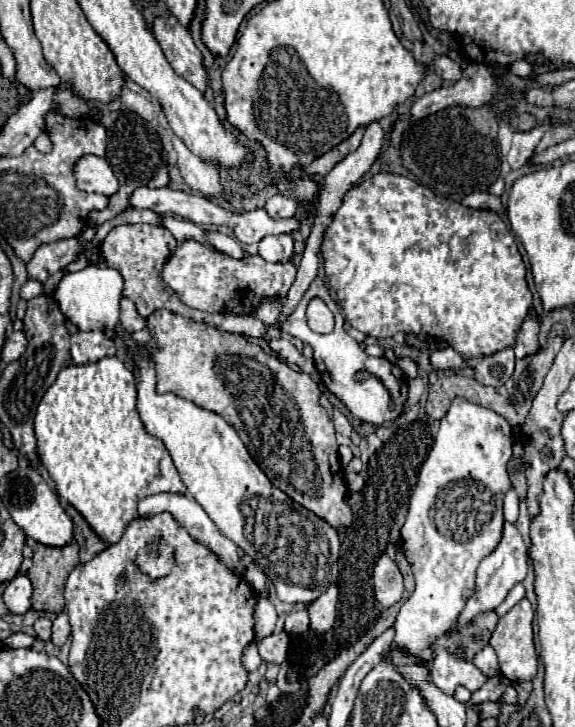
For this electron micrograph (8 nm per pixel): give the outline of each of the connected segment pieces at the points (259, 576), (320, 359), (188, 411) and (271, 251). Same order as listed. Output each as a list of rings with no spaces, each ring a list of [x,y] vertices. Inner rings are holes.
[[[256,565],[256,567],[248,569],[248,571],[244,573],[244,579],[252,585],[252,589],[254,589],[256,593],[260,593],[260,591],[262,591],[262,587],[268,583],[268,577],[266,577],[266,573],[262,571],[262,567],[260,567],[260,565]]]
[[[316,277],[316,279],[312,281],[310,289],[308,289],[308,291],[304,293],[304,297],[300,299],[300,303],[296,305],[296,309],[294,309],[284,321],[280,321],[282,301],[284,301],[282,297],[268,297],[268,299],[262,299],[262,301],[250,311],[250,315],[252,315],[252,317],[258,317],[268,329],[278,329],[278,331],[282,331],[282,333],[286,333],[286,335],[292,335],[292,337],[298,337],[300,341],[306,341],[306,343],[314,349],[314,365],[316,365],[316,369],[320,371],[322,383],[328,387],[330,393],[334,393],[334,395],[348,407],[348,411],[350,411],[356,419],[366,421],[366,423],[372,423],[372,425],[382,425],[382,423],[386,423],[386,421],[394,421],[394,419],[402,413],[402,407],[404,407],[404,403],[406,403],[406,393],[408,393],[406,377],[404,377],[402,373],[394,377],[394,373],[392,373],[394,365],[392,365],[386,357],[370,357],[370,355],[366,355],[364,349],[360,347],[360,343],[358,343],[356,339],[352,339],[352,337],[344,331],[344,315],[342,315],[342,311],[338,309],[338,305],[332,301],[330,291],[328,291],[328,285],[326,285],[320,277]],[[314,297],[320,297],[320,299],[328,305],[328,309],[334,313],[334,317],[336,317],[336,327],[334,327],[334,331],[328,333],[328,335],[314,333],[314,331],[310,331],[310,327],[306,325],[306,307],[308,307],[308,303],[310,303]],[[358,371],[366,371],[366,373],[370,373],[372,377],[378,377],[378,379],[384,383],[384,387],[386,387],[388,393],[390,393],[392,409],[384,409],[380,415],[376,415],[374,411],[368,411],[368,409],[360,409],[360,397],[356,399],[356,397],[354,397],[354,391],[352,391],[352,389],[354,389],[354,377],[356,377]]]
[[[128,345],[126,351],[132,353],[132,371],[138,387],[138,413],[146,433],[158,437],[166,445],[188,495],[202,505],[222,535],[232,539],[250,557],[258,557],[258,545],[246,537],[246,517],[242,517],[242,505],[246,505],[250,497],[270,497],[270,501],[282,501],[286,509],[298,509],[298,505],[284,491],[276,489],[254,461],[250,461],[250,477],[230,477],[230,473],[246,473],[246,457],[250,457],[238,433],[218,413],[206,411],[176,395],[158,395],[156,367],[150,347]]]
[[[270,235],[260,243],[260,257],[270,263],[288,263],[294,257],[294,241],[290,235]]]

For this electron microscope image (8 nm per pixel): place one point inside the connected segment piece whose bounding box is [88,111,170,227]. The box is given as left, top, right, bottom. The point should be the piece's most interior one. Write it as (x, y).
(134, 151)

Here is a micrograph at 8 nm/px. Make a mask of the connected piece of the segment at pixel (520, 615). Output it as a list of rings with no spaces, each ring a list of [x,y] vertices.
[[[522,599],[506,615],[500,617],[500,623],[490,639],[490,645],[496,651],[498,661],[500,661],[500,671],[512,683],[532,681],[538,671],[538,657],[536,657],[536,649],[534,649],[534,641],[532,641],[532,619],[534,619],[534,609],[528,603],[528,599]]]

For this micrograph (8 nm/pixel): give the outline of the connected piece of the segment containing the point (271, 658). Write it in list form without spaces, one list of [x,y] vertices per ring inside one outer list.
[[[284,631],[282,633],[272,633],[272,635],[264,637],[264,639],[260,639],[256,645],[258,645],[258,653],[260,653],[262,661],[280,665],[286,659],[288,635]]]

